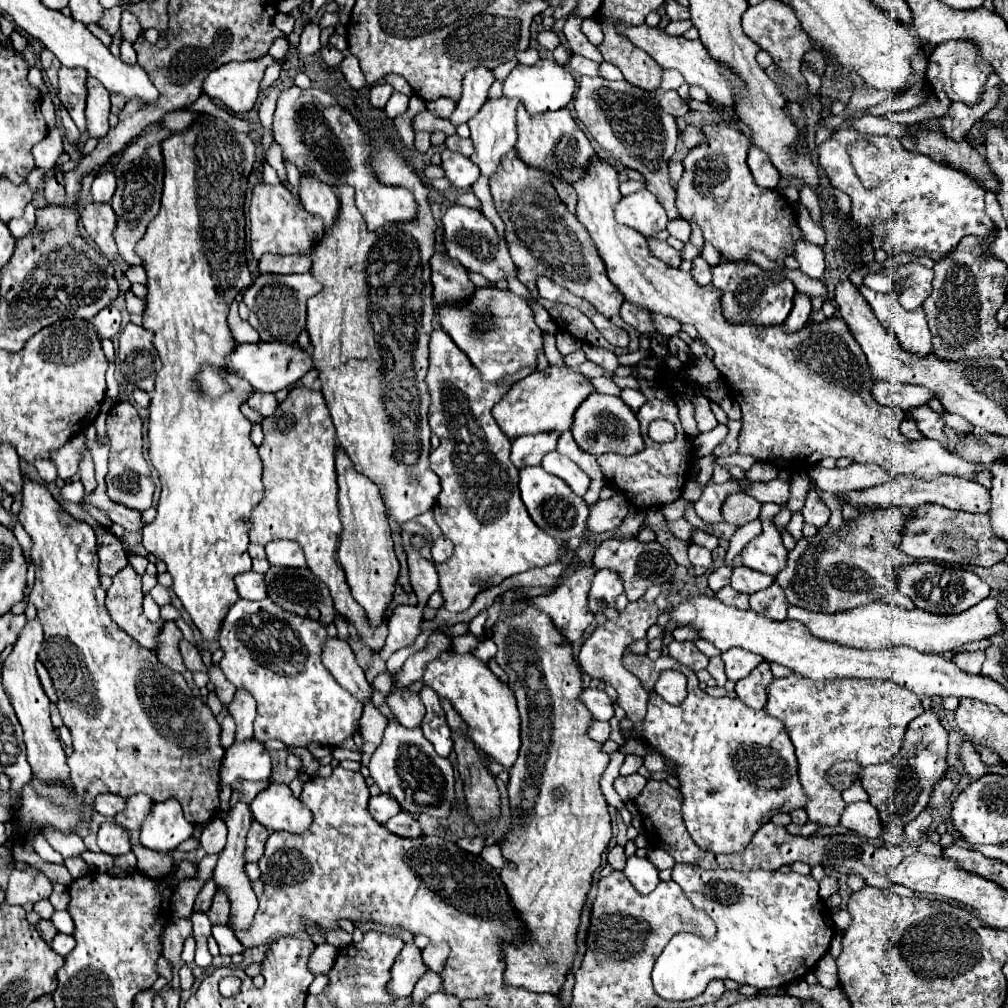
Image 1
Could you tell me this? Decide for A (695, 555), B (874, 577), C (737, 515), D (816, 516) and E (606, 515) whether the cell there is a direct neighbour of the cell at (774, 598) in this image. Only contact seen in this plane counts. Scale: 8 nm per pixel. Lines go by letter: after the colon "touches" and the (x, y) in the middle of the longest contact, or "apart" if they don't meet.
A: apart
B: touches (783, 592)
C: apart
D: apart
E: apart

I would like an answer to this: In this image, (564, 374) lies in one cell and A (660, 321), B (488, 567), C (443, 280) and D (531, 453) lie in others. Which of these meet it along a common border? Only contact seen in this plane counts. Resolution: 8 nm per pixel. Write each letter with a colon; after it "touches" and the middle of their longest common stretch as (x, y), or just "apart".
A: apart
B: touches (495, 419)
C: apart
D: touches (536, 432)

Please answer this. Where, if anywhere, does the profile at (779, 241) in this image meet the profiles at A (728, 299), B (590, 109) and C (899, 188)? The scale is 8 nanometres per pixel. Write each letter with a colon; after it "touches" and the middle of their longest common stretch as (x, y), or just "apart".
A: touches (734, 260)
B: touches (676, 204)
C: apart

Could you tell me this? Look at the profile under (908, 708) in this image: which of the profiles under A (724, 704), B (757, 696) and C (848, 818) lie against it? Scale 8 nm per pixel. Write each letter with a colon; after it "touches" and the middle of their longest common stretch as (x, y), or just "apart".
A: touches (794, 753)
B: touches (766, 692)
C: touches (841, 813)

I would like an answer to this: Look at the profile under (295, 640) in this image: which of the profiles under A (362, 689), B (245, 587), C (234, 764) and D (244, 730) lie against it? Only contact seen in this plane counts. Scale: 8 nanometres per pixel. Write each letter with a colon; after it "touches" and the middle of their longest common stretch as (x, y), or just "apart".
A: touches (333, 675)
B: touches (252, 600)
C: touches (258, 740)
D: touches (256, 706)

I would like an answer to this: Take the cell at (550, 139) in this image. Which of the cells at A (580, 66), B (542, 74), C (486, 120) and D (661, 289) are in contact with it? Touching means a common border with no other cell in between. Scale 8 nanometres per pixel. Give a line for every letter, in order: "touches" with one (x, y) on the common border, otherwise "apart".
A: apart
B: touches (540, 112)
C: touches (515, 126)
D: touches (585, 171)

